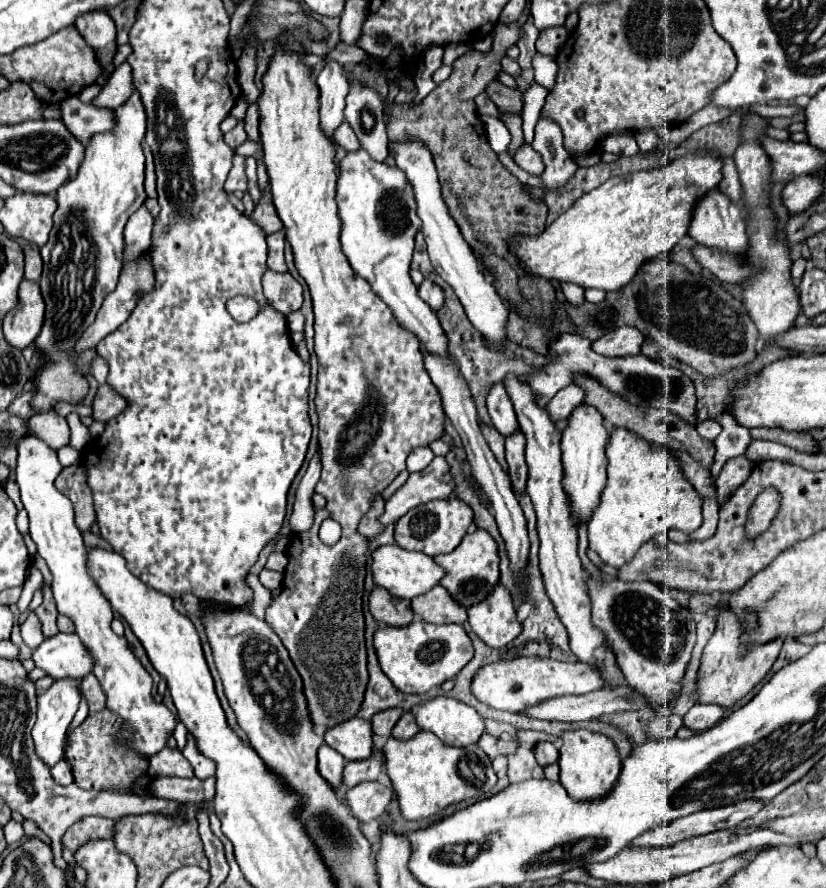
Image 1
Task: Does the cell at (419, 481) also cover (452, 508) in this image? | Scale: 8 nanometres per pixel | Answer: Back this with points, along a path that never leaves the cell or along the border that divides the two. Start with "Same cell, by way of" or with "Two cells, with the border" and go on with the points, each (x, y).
Two cells, with the border (395, 524), (412, 508), (427, 504), (432, 500), (445, 500), (453, 495)

